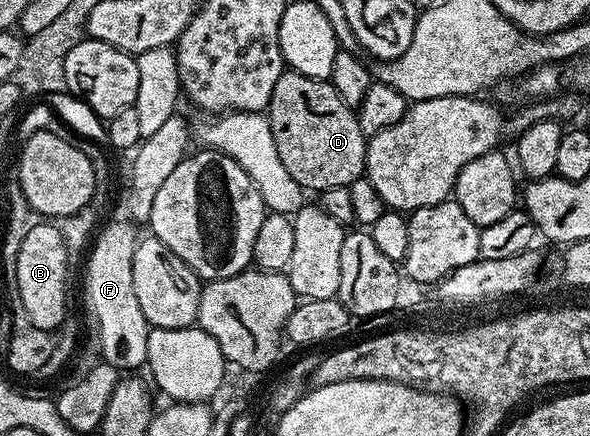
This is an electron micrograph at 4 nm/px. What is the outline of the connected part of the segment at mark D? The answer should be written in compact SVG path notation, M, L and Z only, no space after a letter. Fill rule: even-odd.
M284 69L282 76L273 88L271 105L265 111L271 121L273 144L277 144L277 156L281 156L281 164L289 171L289 176L297 180L304 191L322 192L338 186L350 186L359 178L364 177L367 169L367 139L368 135L361 132L358 113L337 96L330 81L322 78L310 78L295 70Z

